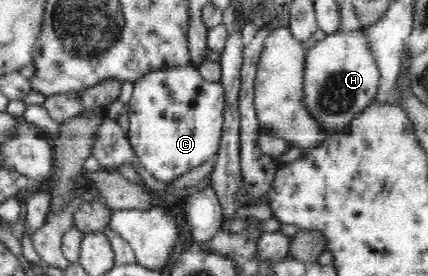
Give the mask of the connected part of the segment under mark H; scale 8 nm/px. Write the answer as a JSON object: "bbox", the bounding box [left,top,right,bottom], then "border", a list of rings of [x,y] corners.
{"bbox":[302,29,381,133],"border":[[[362,29],[326,34],[312,46],[307,49],[307,78],[302,87],[302,98],[310,115],[322,123],[326,133],[337,133],[345,130],[348,123],[375,100],[381,81],[378,60],[371,51],[370,39]]]}

